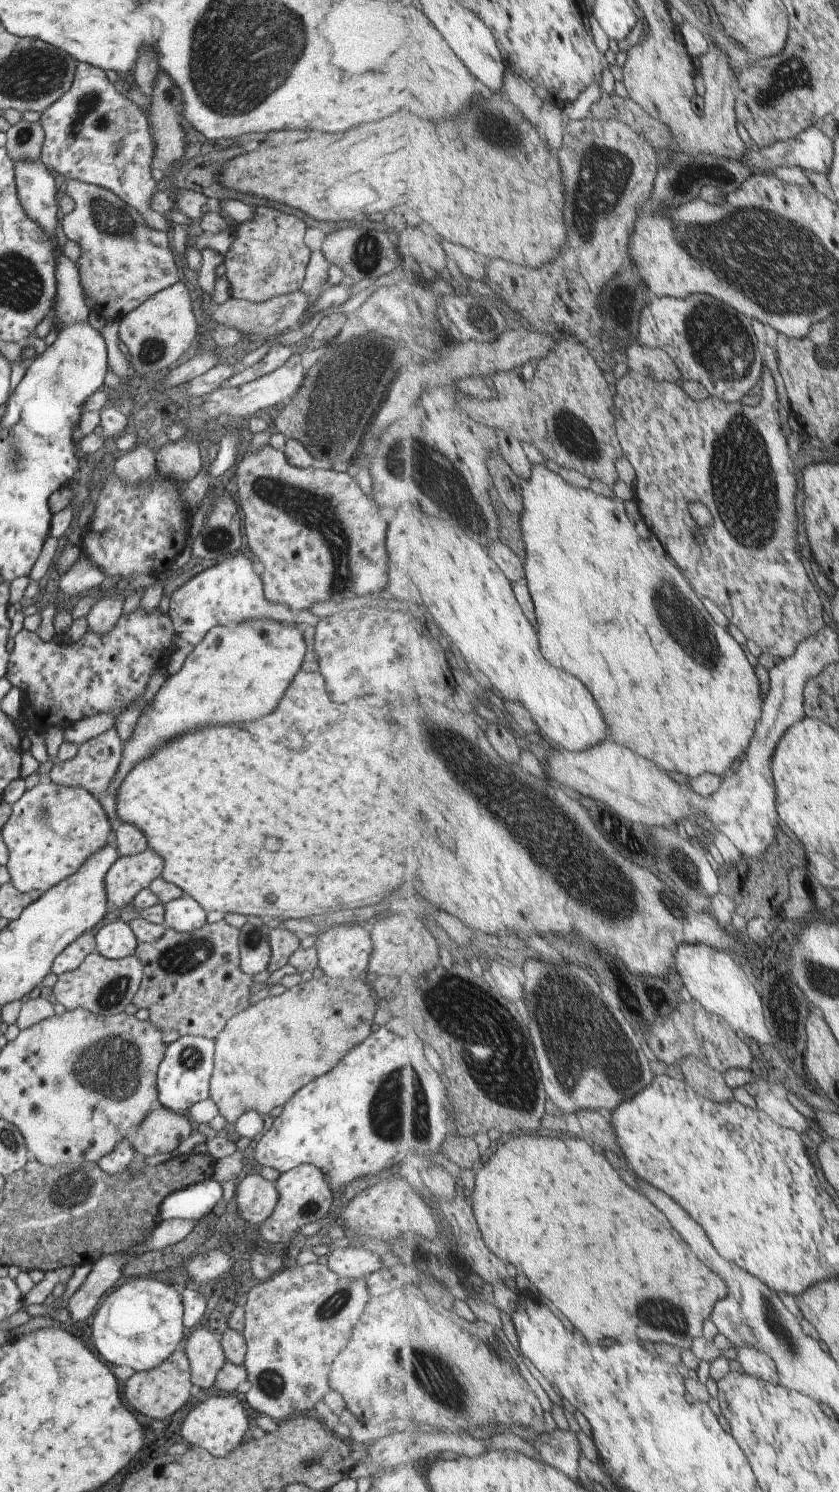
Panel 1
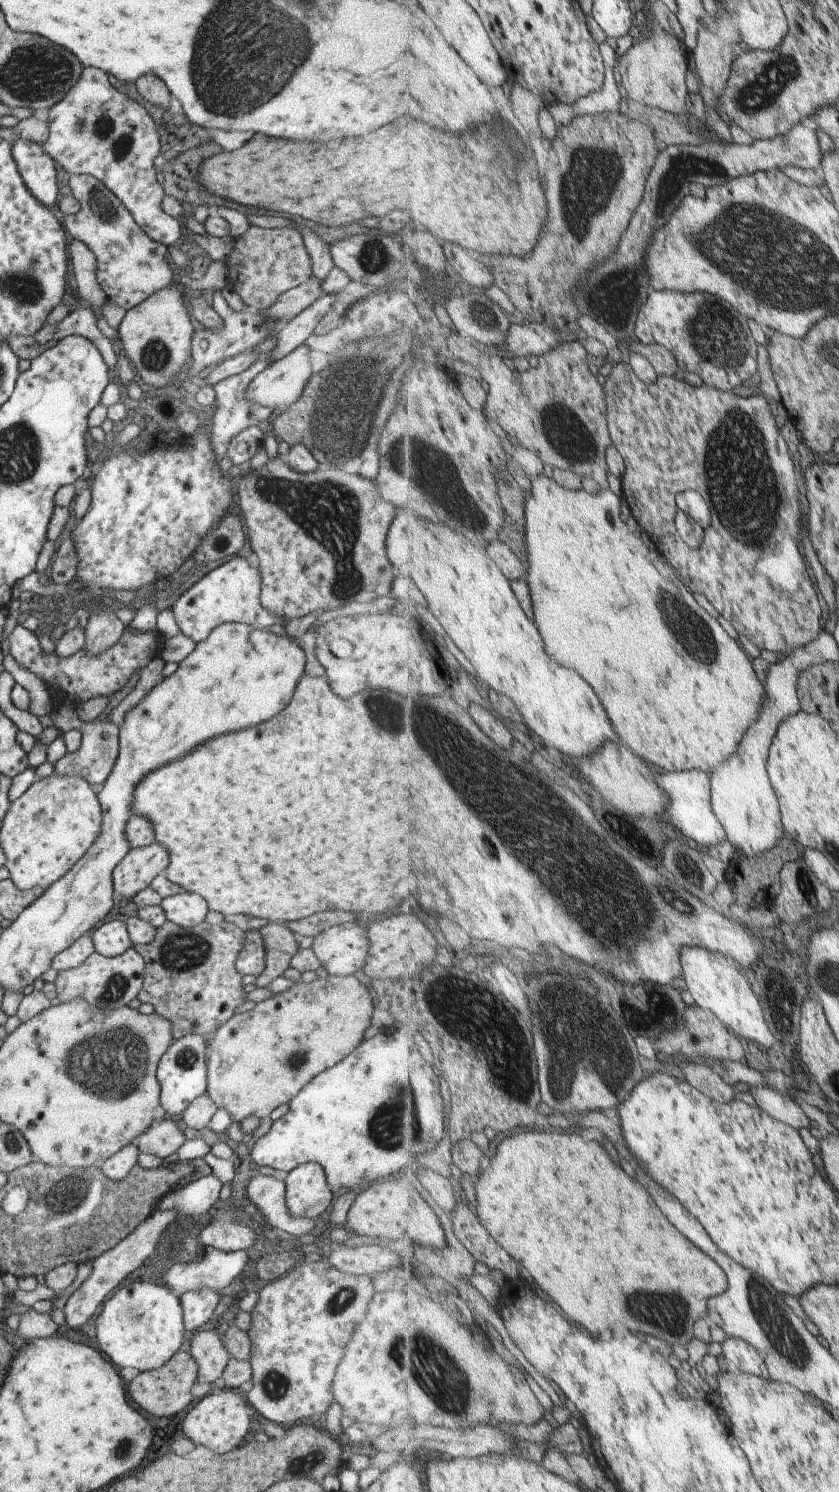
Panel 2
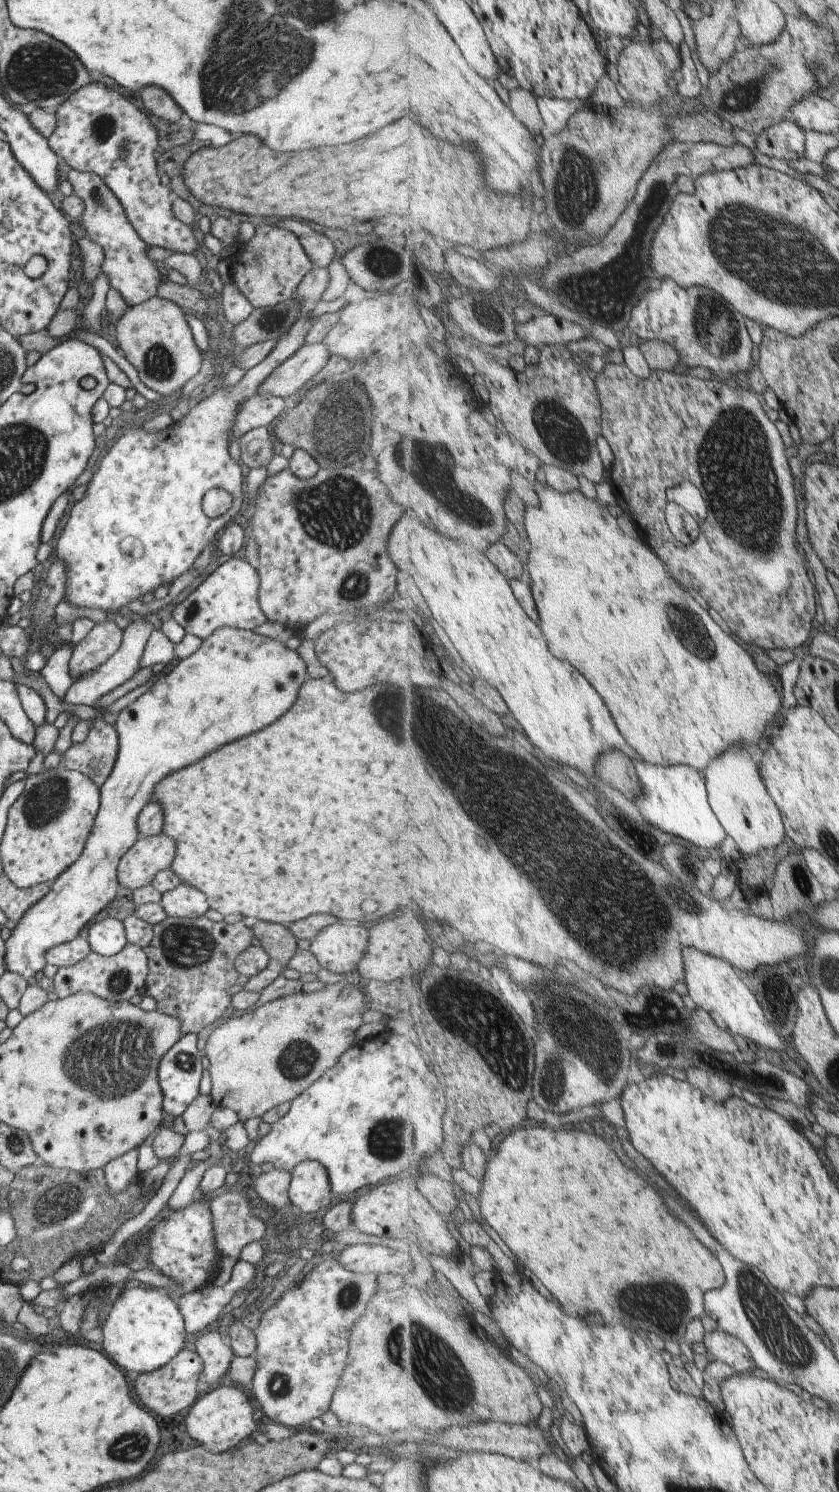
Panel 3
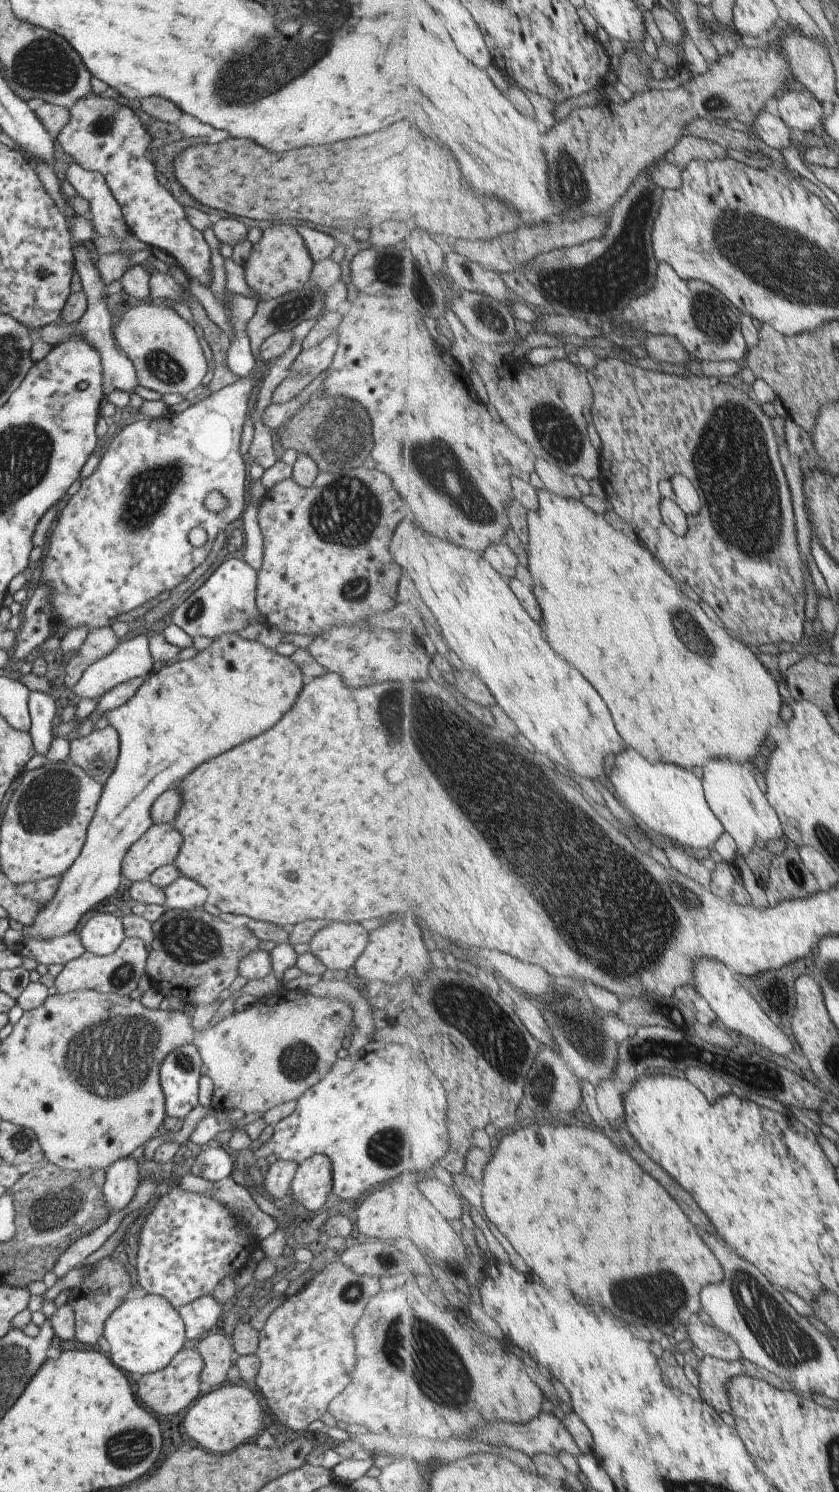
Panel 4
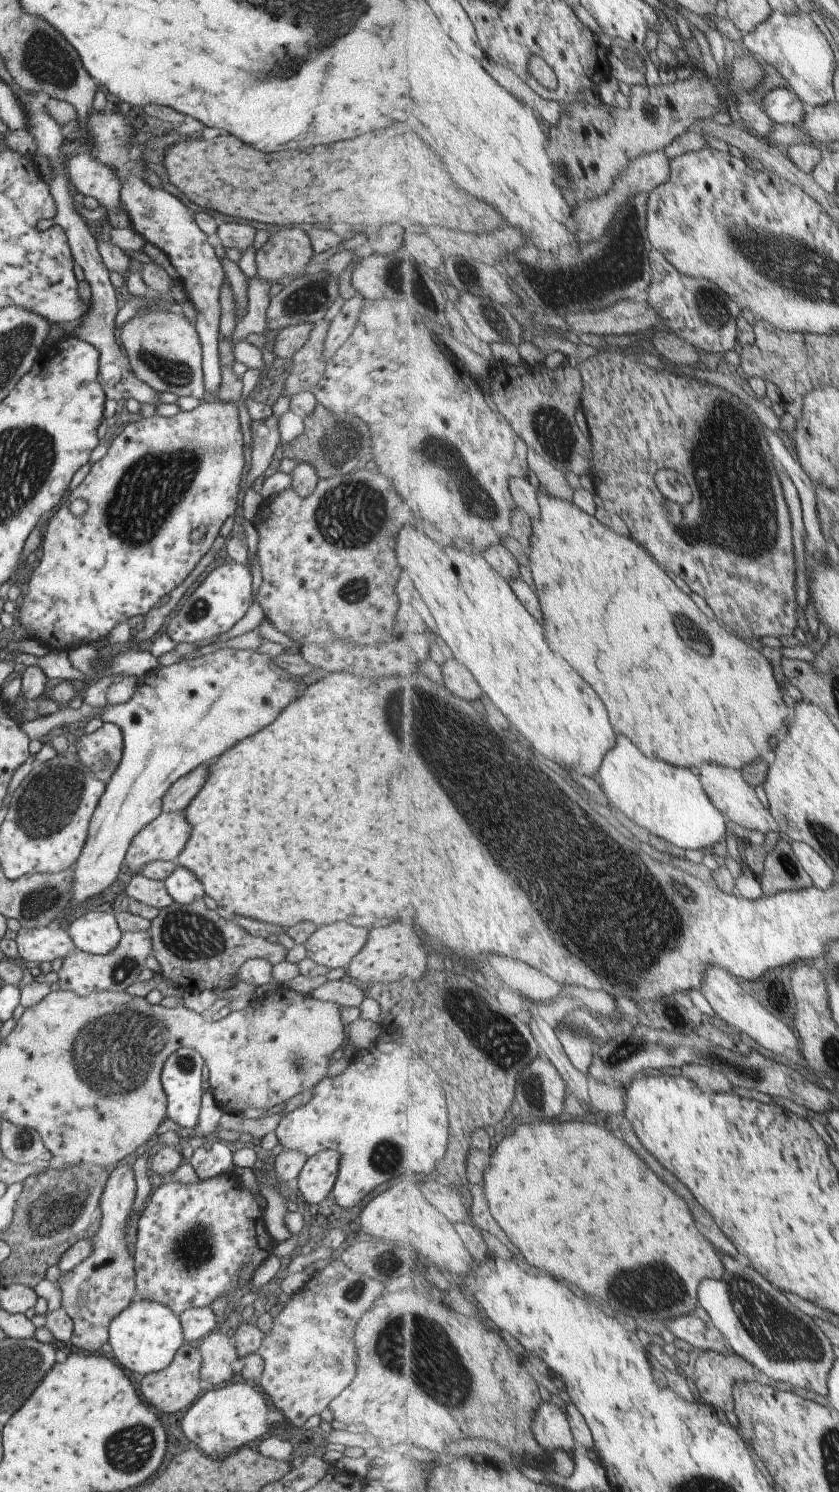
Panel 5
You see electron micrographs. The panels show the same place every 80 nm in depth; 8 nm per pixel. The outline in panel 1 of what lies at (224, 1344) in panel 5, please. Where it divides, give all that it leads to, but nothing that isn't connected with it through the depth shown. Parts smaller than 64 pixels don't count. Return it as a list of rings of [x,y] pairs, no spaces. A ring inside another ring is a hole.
[[[196,1326],[185,1340],[183,1348],[191,1384],[199,1388],[211,1388],[217,1371],[226,1361],[220,1342],[201,1326]]]

